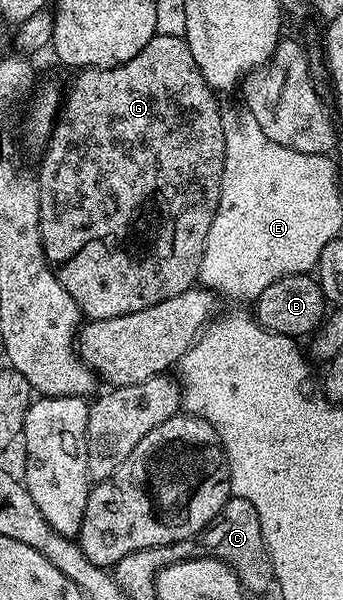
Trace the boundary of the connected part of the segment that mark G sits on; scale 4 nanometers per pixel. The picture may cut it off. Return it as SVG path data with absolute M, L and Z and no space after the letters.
M155 33L152 41L148 41L148 45L144 45L144 49L140 49L140 53L136 53L136 57L132 57L132 61L128 61L124 65L116 65L115 67L87 67L79 70L75 75L78 76L75 77L70 91L68 87L68 90L65 92L64 102L54 124L54 132L51 133L50 139L41 152L41 155L43 154L42 164L36 167L36 178L38 180L38 188L40 189L40 237L42 238L42 248L46 254L46 262L53 267L54 275L60 281L60 285L64 285L64 289L68 289L68 297L72 297L72 301L76 301L76 305L82 310L83 316L87 320L124 317L124 313L140 313L140 309L148 309L148 305L156 305L168 297L176 297L176 293L184 293L189 287L195 286L198 283L200 261L204 257L204 245L208 241L208 229L212 229L212 221L216 217L218 198L220 197L222 178L224 177L226 123L224 118L222 119L221 109L218 108L219 96L210 88L208 81L204 81L204 77L200 73L200 65L196 65L196 57L192 57L192 49L188 49L185 38L180 36L164 36Z

